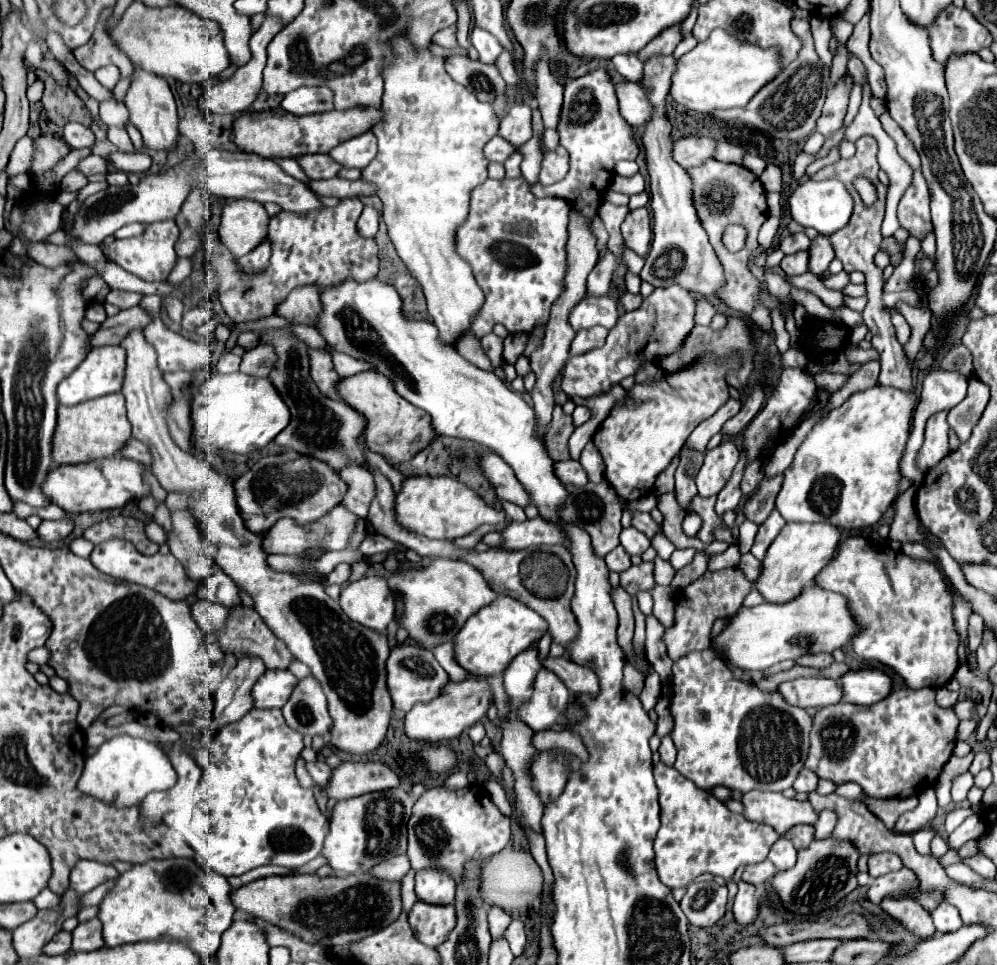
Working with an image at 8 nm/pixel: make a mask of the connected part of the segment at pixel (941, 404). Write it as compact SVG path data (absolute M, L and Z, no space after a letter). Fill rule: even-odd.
M934 368L926 374L924 382L922 382L922 394L920 394L920 402L914 410L914 418L912 418L912 432L910 432L910 438L908 438L908 444L906 444L906 450L904 450L904 456L902 456L902 462L900 462L900 472L904 478L908 478L912 482L914 488L920 486L922 482L922 472L916 468L916 456L920 452L920 444L924 444L924 424L928 422L928 418L940 410L950 410L954 408L958 402L964 400L966 396L966 390L968 390L968 378L954 372L954 370L942 370L942 368Z

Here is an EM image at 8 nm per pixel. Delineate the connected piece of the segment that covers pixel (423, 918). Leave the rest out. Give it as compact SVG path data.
M416 902L408 922L412 926L414 936L430 946L438 948L448 940L448 932L452 932L452 926L456 926L456 910L454 906L430 906L424 902Z

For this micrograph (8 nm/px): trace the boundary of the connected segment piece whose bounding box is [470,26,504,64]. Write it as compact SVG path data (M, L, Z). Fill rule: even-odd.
M474 26L474 30L470 32L470 42L478 50L480 60L484 64L496 64L496 58L504 52L500 48L500 42L492 34L484 32L484 28L478 28L478 26Z

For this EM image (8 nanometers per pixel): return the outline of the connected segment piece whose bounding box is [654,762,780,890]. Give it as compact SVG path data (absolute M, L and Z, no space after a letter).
M658 762L654 766L656 786L660 790L660 820L662 826L654 838L656 870L668 888L686 888L696 876L710 872L714 876L732 878L742 864L762 862L770 846L780 838L774 828L760 822L744 820L728 810L726 802L718 800L712 792L698 790L692 780L680 776L676 768Z

